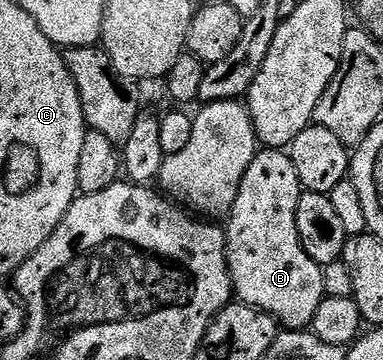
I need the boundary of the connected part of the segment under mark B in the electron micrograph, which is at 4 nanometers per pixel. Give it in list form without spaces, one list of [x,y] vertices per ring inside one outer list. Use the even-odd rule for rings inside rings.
[[[259,150],[249,170],[245,170],[241,190],[233,202],[231,215],[225,220],[227,269],[231,271],[234,295],[242,303],[274,316],[284,329],[306,329],[324,298],[322,267],[309,258],[309,254],[305,254],[297,234],[297,202],[300,195],[301,185],[290,155],[283,150]]]

